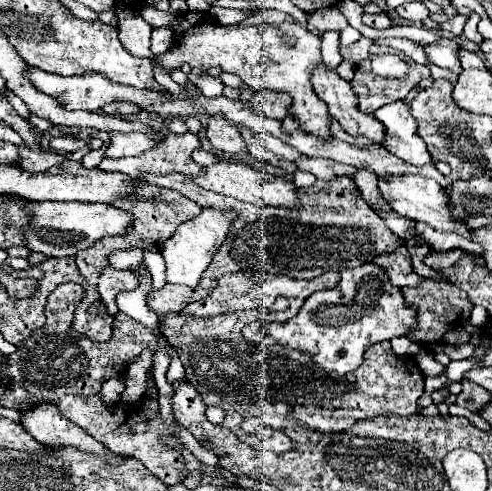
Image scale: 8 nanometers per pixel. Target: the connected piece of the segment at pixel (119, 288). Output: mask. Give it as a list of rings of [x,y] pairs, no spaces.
[[[104,266],[98,278],[98,292],[106,302],[106,308],[112,316],[118,314],[116,296],[124,290],[134,290],[138,286],[138,278],[128,270],[116,270],[112,266]]]

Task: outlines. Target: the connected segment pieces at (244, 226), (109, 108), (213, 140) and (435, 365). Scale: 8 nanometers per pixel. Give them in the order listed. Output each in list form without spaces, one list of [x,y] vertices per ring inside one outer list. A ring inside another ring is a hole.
[[[140,172],[138,178],[156,186],[178,190],[182,196],[194,200],[202,208],[218,208],[224,212],[234,210],[236,214],[224,244],[220,246],[218,254],[214,254],[210,266],[204,270],[198,286],[190,288],[180,284],[164,284],[164,288],[148,292],[146,302],[148,308],[158,316],[158,332],[160,322],[166,314],[180,312],[184,306],[208,296],[214,290],[216,280],[226,272],[258,270],[286,274],[290,278],[314,278],[328,270],[340,272],[372,262],[376,256],[384,252],[394,252],[394,248],[400,244],[400,238],[394,236],[390,228],[386,228],[384,220],[378,214],[374,214],[370,206],[366,206],[356,182],[346,176],[340,176],[332,182],[318,180],[314,188],[302,188],[302,206],[298,210],[270,210],[258,208],[248,202],[238,202],[236,198],[214,194],[196,186],[196,182],[192,182],[188,176],[180,172],[170,172],[162,178],[150,176],[150,172]]]
[[[110,102],[110,104],[106,104],[106,108],[104,108],[104,112],[108,112],[108,114],[118,114],[118,116],[128,116],[128,114],[136,114],[136,112],[140,112],[140,108],[138,106],[134,106],[132,102]]]
[[[214,114],[208,116],[208,126],[206,126],[206,138],[214,146],[214,150],[228,154],[228,156],[238,156],[246,150],[244,138],[240,130],[236,128],[234,122],[226,120],[224,114]]]
[[[422,348],[418,354],[416,354],[416,362],[420,366],[420,370],[424,372],[424,376],[438,376],[444,372],[444,366],[440,362],[434,360],[434,354],[428,352],[426,348]]]

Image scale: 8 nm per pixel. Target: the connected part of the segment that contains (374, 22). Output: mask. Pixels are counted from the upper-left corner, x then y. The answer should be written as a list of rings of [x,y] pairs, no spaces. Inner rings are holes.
[[[364,13],[362,21],[364,24],[370,24],[370,28],[376,28],[376,30],[386,30],[386,28],[393,26],[392,21],[385,13],[378,15]]]

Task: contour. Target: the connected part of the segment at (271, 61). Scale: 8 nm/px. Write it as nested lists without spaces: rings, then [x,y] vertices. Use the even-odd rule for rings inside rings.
[[[188,10],[178,16],[170,26],[174,32],[172,46],[152,60],[154,66],[162,68],[166,74],[182,68],[182,64],[190,64],[192,68],[210,70],[222,68],[224,72],[232,72],[240,76],[244,84],[254,90],[272,90],[278,94],[288,94],[292,98],[292,106],[288,114],[300,120],[300,130],[316,136],[318,140],[334,138],[330,132],[330,114],[328,106],[312,92],[310,72],[312,66],[320,60],[320,38],[310,34],[308,30],[296,24],[258,24],[258,26],[222,26],[210,16],[210,12]],[[286,38],[294,38],[294,44],[288,44]]]

